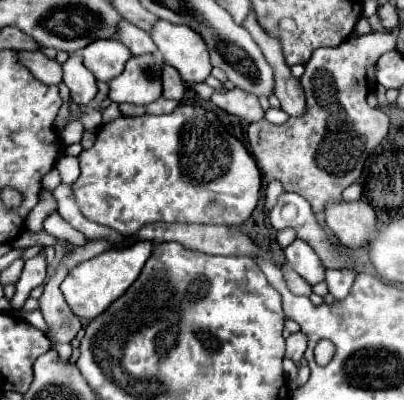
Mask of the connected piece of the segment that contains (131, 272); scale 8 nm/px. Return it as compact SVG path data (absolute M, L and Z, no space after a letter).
M138 241L138 243L124 247L124 249L104 251L100 255L96 255L94 259L88 259L88 261L76 265L60 285L66 303L70 305L70 309L78 317L82 317L86 321L98 317L112 301L116 301L136 281L136 277L140 275L150 253L152 253L152 243L150 241Z

